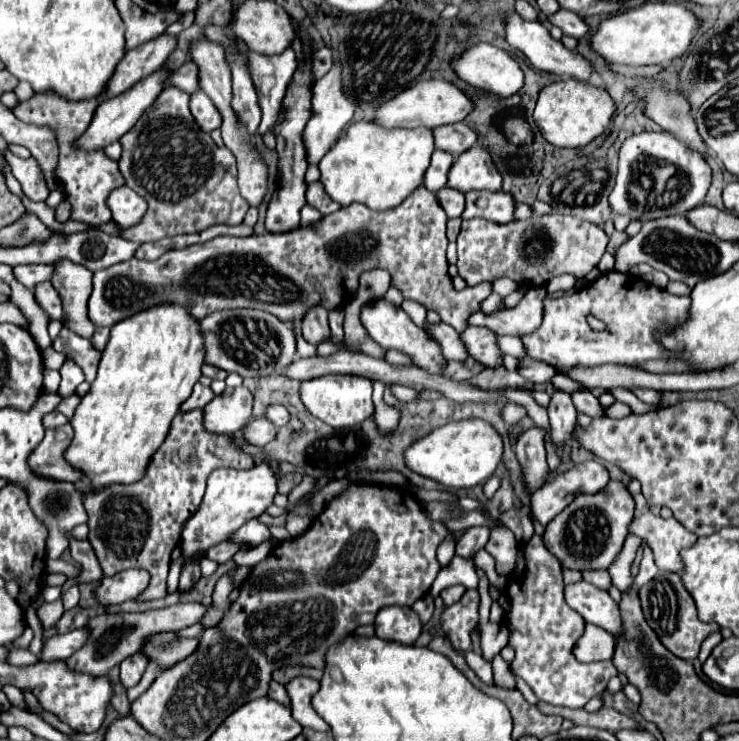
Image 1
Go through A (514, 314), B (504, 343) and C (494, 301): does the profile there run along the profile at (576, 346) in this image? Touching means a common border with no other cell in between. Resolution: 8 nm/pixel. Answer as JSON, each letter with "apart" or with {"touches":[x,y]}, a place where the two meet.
{"A":{"touches":[541,318]},"B":{"touches":[523,345]},"C":"apart"}

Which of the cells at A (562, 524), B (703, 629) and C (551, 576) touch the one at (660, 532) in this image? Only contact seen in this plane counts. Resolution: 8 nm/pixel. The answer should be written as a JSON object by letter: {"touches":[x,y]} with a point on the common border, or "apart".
{"A":{"touches":[629,524]},"B":{"touches":[669,571]},"C":"apart"}

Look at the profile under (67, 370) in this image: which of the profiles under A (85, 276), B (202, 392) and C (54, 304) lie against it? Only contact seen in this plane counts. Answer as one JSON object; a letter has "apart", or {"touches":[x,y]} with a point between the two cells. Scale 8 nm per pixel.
{"A":"apart","B":"apart","C":"apart"}

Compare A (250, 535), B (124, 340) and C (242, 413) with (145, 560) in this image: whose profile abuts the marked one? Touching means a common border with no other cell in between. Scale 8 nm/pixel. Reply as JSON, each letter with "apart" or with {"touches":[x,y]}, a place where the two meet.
{"A":"apart","B":{"touches":[146,467]},"C":{"touches":[207,430]}}

